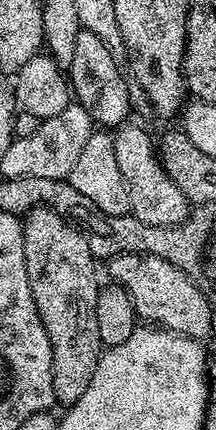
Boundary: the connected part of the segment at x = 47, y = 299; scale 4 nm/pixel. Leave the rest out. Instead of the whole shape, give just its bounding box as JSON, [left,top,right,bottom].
[22,205,102,407]

